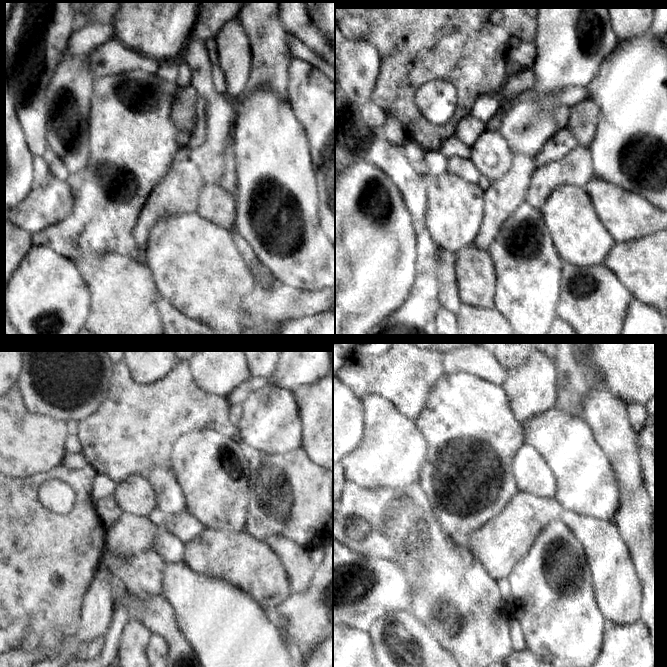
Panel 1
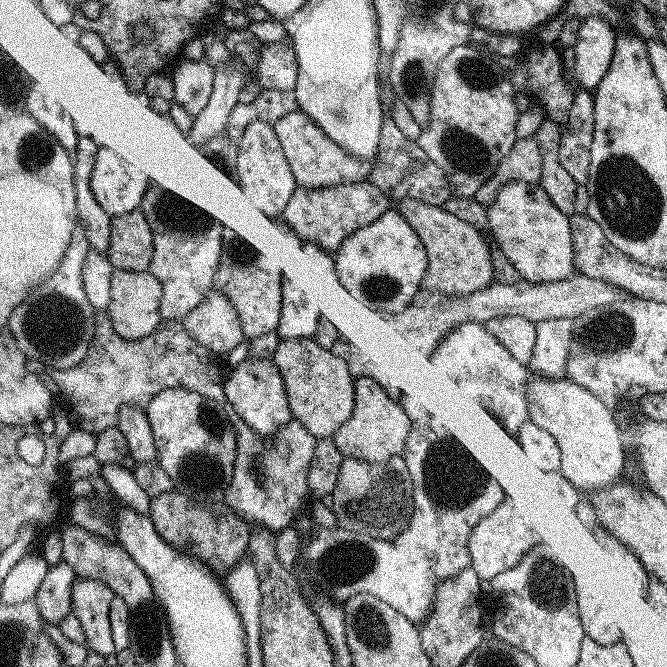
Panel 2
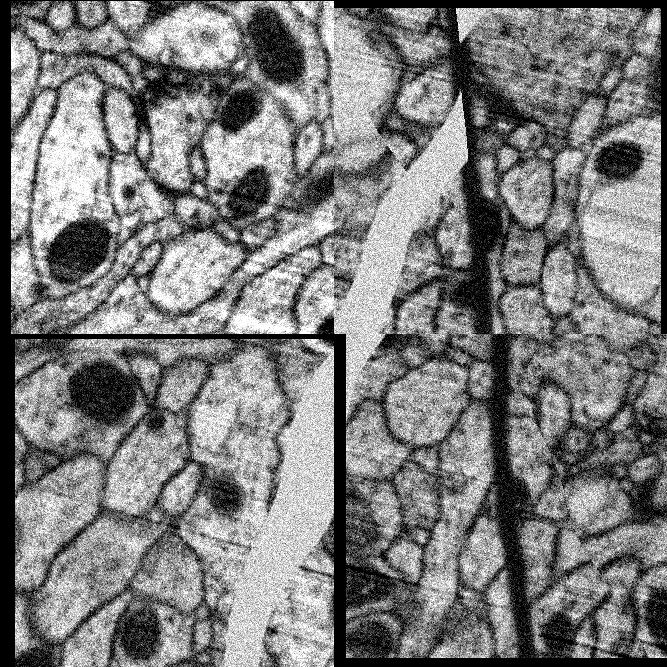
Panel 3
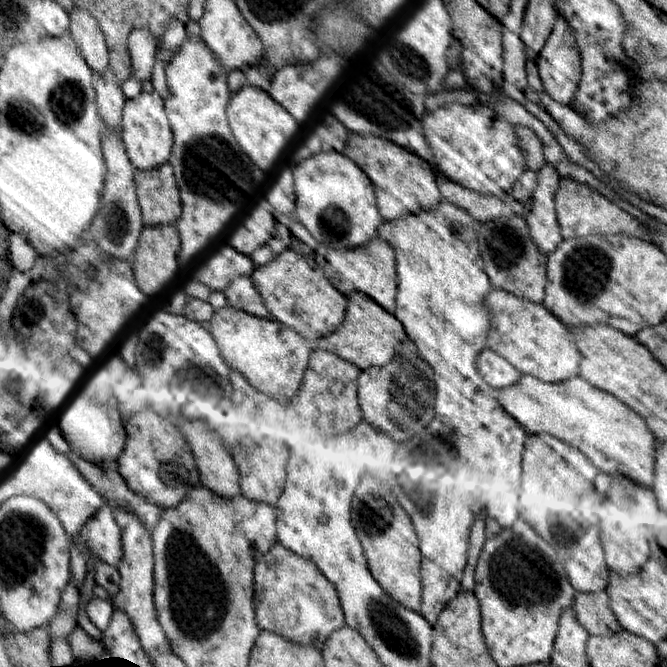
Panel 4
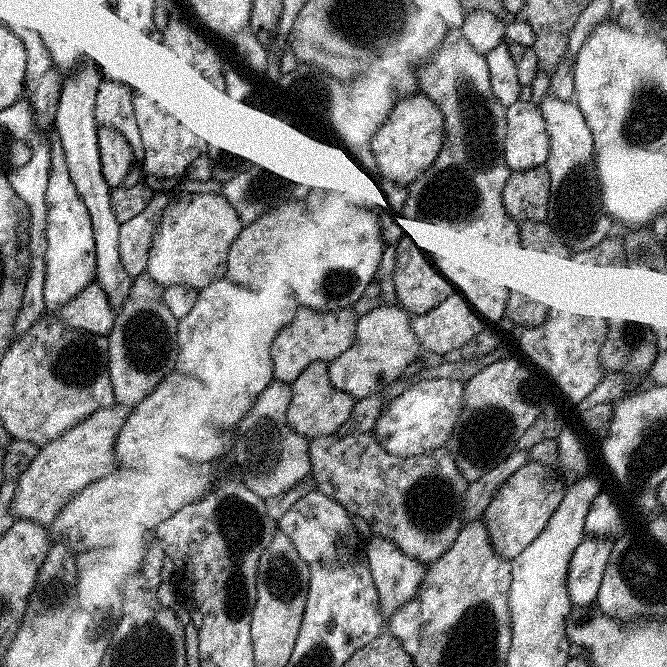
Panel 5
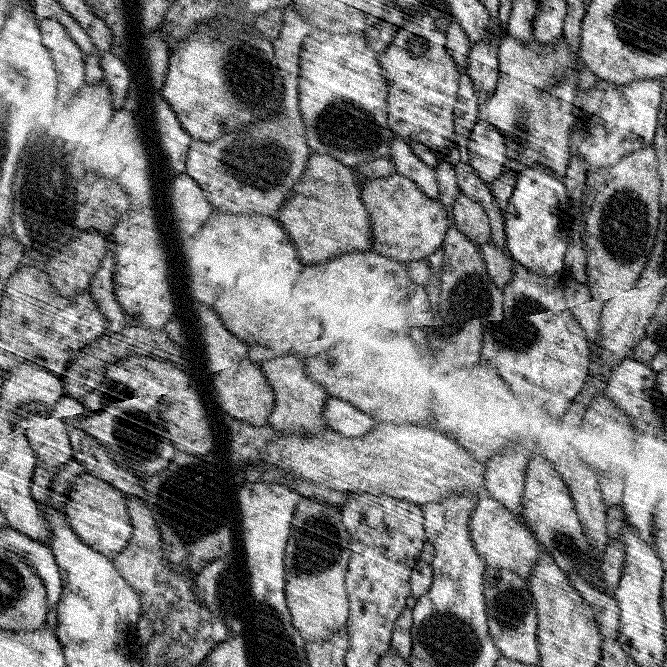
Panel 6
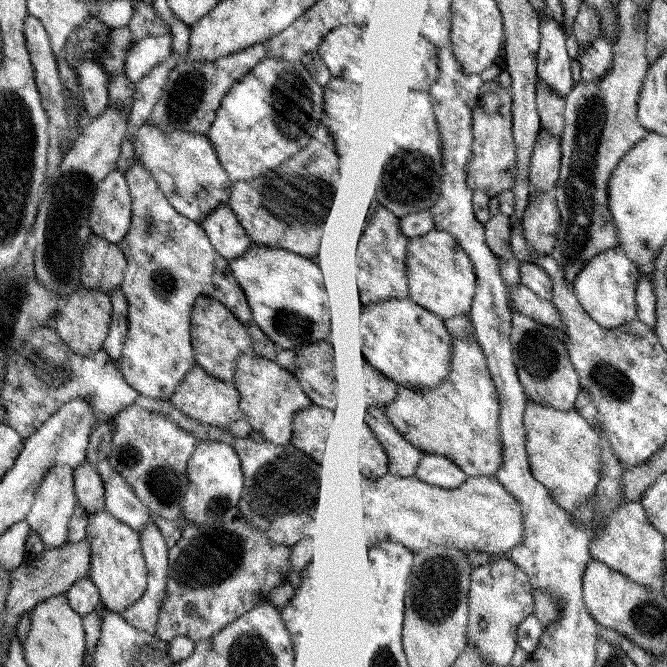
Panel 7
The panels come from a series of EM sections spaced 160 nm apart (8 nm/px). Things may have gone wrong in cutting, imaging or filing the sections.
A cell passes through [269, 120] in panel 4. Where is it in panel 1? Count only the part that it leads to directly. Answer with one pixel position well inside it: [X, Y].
[580, 239]

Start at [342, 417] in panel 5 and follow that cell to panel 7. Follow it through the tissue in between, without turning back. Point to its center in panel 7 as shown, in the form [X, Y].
[318, 434]

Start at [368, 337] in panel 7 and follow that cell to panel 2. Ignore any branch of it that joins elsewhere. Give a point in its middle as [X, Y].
[477, 392]

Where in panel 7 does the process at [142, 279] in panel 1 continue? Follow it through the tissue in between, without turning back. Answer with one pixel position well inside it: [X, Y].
[378, 265]

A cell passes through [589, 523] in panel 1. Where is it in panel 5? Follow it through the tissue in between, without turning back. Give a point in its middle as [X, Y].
[30, 666]

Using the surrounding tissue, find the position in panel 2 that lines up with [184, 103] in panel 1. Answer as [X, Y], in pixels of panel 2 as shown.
[544, 85]

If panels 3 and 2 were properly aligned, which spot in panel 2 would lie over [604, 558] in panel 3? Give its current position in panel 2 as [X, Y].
[86, 556]

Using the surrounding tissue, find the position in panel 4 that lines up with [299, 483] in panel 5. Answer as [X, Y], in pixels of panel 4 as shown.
[378, 409]

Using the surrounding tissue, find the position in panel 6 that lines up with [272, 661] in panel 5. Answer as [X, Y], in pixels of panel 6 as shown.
[320, 649]

